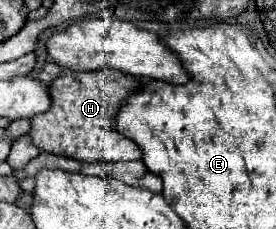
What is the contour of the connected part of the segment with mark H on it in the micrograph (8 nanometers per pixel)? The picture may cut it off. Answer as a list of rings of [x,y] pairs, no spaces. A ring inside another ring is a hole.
[[[113,69],[75,73],[65,71],[49,85],[53,105],[49,111],[31,117],[31,139],[47,153],[77,161],[139,161],[141,149],[117,131],[117,111],[141,87],[141,79]]]

